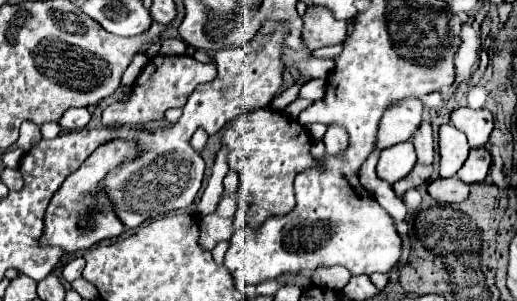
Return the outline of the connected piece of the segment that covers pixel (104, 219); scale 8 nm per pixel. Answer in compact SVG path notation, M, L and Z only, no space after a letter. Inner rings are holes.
M114 140L96 148L96 152L88 156L86 164L82 164L74 174L70 174L64 180L62 188L54 194L46 210L46 218L44 218L46 228L40 242L50 246L60 246L66 254L68 252L72 254L76 250L88 250L102 240L118 238L124 232L124 224L118 220L118 216L110 208L110 200L106 196L92 196L92 194L96 190L96 184L106 176L106 172L114 170L118 164L126 160L134 160L136 156L138 156L138 148L134 142Z

